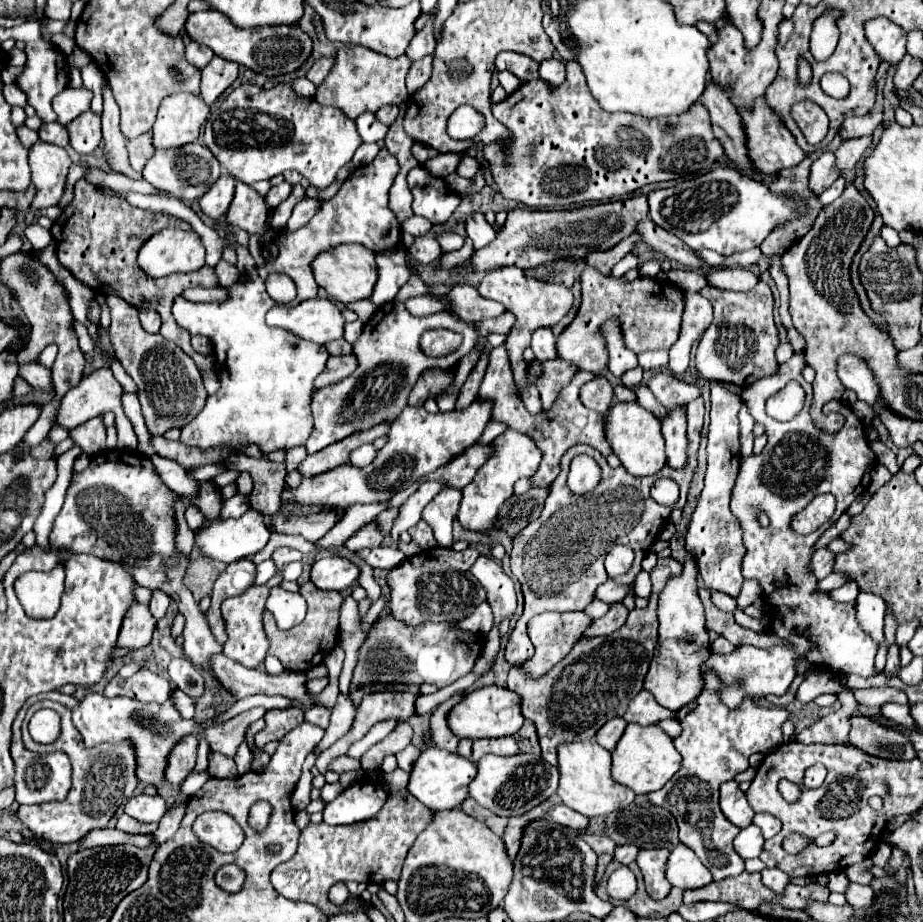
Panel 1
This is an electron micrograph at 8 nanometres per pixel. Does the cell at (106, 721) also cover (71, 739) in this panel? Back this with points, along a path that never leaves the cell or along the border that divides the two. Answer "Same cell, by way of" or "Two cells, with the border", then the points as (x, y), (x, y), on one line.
Two cells, with the border (71, 709), (74, 726), (82, 735), (83, 743), (88, 748), (94, 747), (99, 743), (115, 744), (129, 739), (135, 748), (137, 767)

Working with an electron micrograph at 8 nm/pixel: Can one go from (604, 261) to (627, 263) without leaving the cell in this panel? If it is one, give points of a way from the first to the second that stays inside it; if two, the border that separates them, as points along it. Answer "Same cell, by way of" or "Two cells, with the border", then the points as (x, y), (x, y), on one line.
Two cells, with the border (609, 276), (610, 272), (612, 271), (612, 268), (622, 258), (624, 258), (624, 256), (630, 255), (632, 253)

